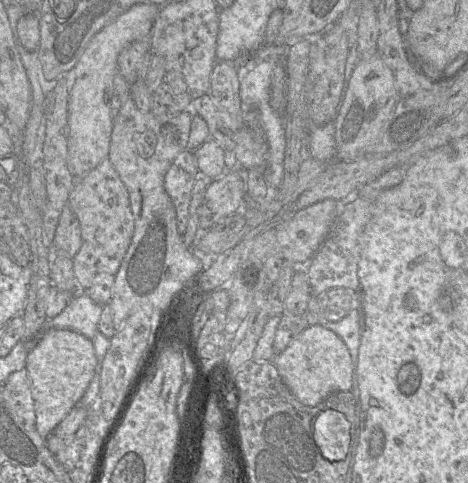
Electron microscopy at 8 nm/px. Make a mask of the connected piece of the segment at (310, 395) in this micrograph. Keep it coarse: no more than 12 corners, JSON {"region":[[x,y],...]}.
{"region":[[311,325],[273,363],[305,406],[352,388],[347,346]]}

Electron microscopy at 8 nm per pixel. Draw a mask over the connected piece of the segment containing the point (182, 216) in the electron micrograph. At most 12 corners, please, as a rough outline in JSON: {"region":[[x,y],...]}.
{"region":[[193,151],[180,152],[164,177],[177,229],[187,227],[200,176]]}

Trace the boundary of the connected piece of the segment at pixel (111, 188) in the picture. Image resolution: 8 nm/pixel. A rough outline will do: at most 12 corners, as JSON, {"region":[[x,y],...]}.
{"region":[[108,157],[75,180],[79,287],[117,274],[133,237],[128,191]]}

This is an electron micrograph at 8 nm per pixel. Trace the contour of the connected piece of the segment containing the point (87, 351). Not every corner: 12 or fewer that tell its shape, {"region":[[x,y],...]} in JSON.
{"region":[[44,330],[26,369],[47,439],[81,401],[93,341]]}

